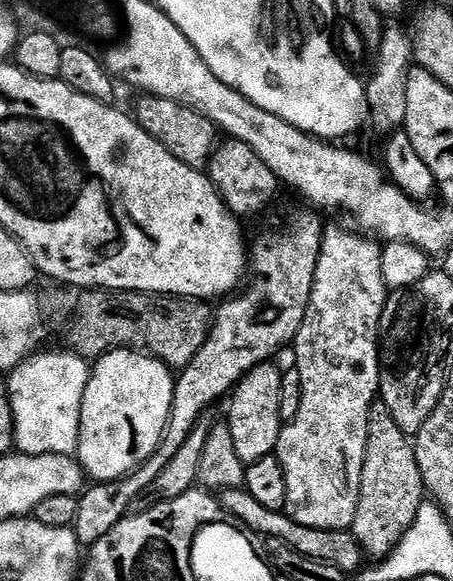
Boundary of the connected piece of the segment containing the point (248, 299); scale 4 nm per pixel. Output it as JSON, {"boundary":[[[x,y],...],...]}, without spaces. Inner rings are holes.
{"boundary":[[[307,210],[295,215],[291,220],[291,225],[284,232],[275,232],[268,240],[261,241],[256,250],[254,247],[253,272],[255,268],[255,281],[252,282],[248,292],[240,291],[234,298],[224,299],[218,305],[220,308],[214,309],[211,329],[205,338],[205,346],[201,346],[201,350],[197,350],[193,362],[189,362],[186,368],[178,373],[167,429],[163,431],[163,437],[155,453],[141,467],[134,468],[130,475],[119,480],[94,483],[78,499],[77,518],[73,527],[75,537],[82,547],[90,548],[126,516],[133,498],[147,491],[152,482],[167,469],[169,461],[177,455],[177,450],[181,450],[181,446],[185,446],[191,431],[200,427],[202,420],[199,419],[206,414],[207,407],[214,400],[221,399],[223,395],[224,399],[243,377],[249,375],[258,364],[266,364],[275,358],[271,356],[277,355],[286,344],[287,347],[294,345],[297,334],[305,322],[305,314],[309,310],[309,298],[313,294],[313,278],[321,254],[324,231],[325,224],[322,224],[315,213]]]}

